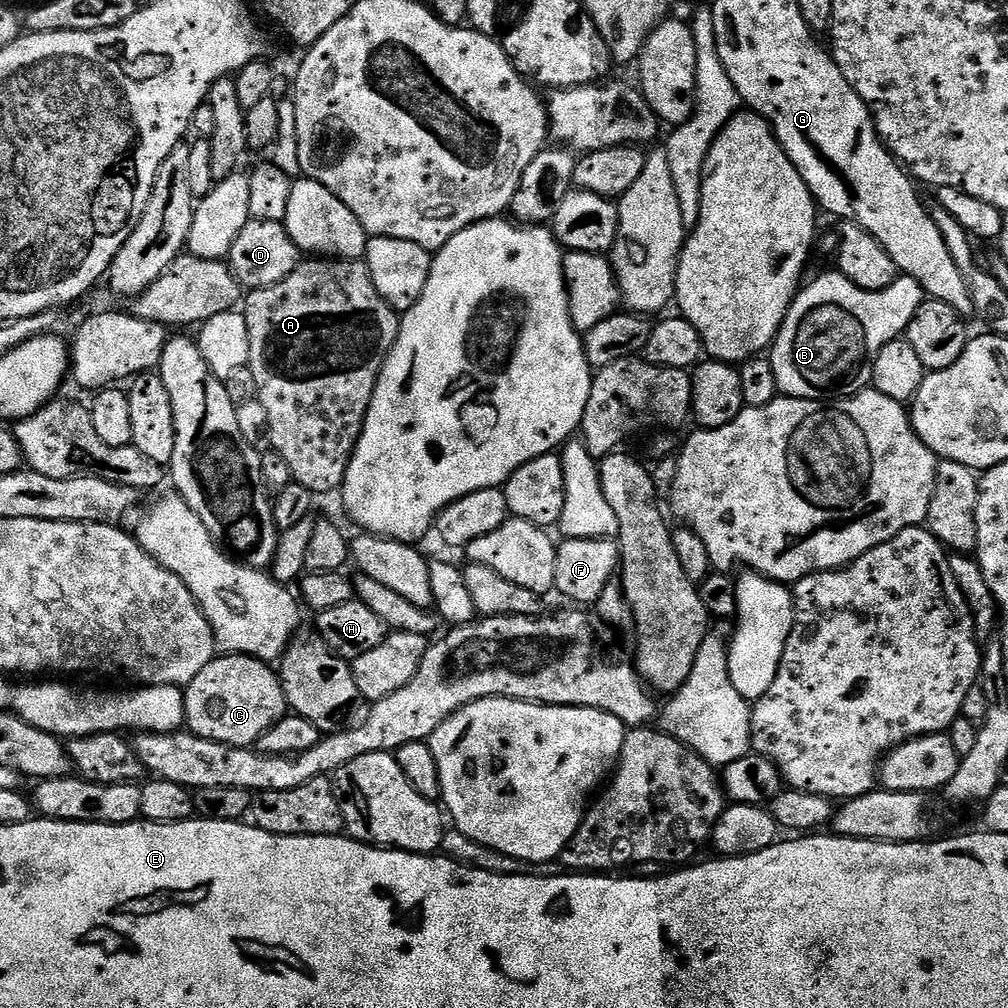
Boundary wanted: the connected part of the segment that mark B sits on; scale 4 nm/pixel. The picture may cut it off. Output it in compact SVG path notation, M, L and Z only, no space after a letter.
M839 270L824 272L817 280L809 279L792 299L790 310L780 327L780 333L772 341L770 359L774 366L774 378L778 378L780 396L793 396L795 400L827 400L855 396L871 385L874 362L891 340L899 340L910 326L910 318L926 299L922 286L914 278L897 275L896 281L886 290L871 292L862 290L850 282Z

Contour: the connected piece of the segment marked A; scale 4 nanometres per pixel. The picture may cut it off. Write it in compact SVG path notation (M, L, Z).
M331 258L305 259L282 282L269 288L251 289L243 297L242 311L250 330L247 371L252 372L268 419L271 451L282 454L293 481L306 486L306 490L313 494L339 493L362 434L376 379L400 333L401 317L374 290L370 270L363 260Z

